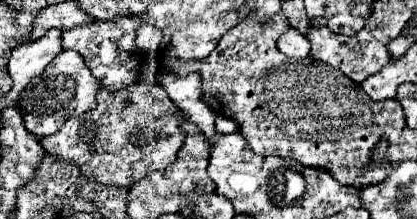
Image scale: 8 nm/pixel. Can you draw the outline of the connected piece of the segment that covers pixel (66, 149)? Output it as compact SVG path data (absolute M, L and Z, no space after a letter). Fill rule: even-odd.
M133 83L115 93L109 93L105 89L99 91L97 107L93 111L83 113L81 117L71 117L55 135L43 137L41 145L47 153L73 161L85 177L105 185L129 189L133 183L141 181L147 173L165 169L175 161L175 155L185 139L185 134L179 128L183 122L187 122L185 115L181 113L181 109L177 109L177 105L173 105L173 101L165 93L165 89L161 89L159 83L153 85ZM113 103L151 103L155 105L155 109L145 107L143 109L145 119L135 123L135 127L129 127L125 121L123 125L117 123L117 127L113 127ZM143 127L147 129L147 133L141 133Z

